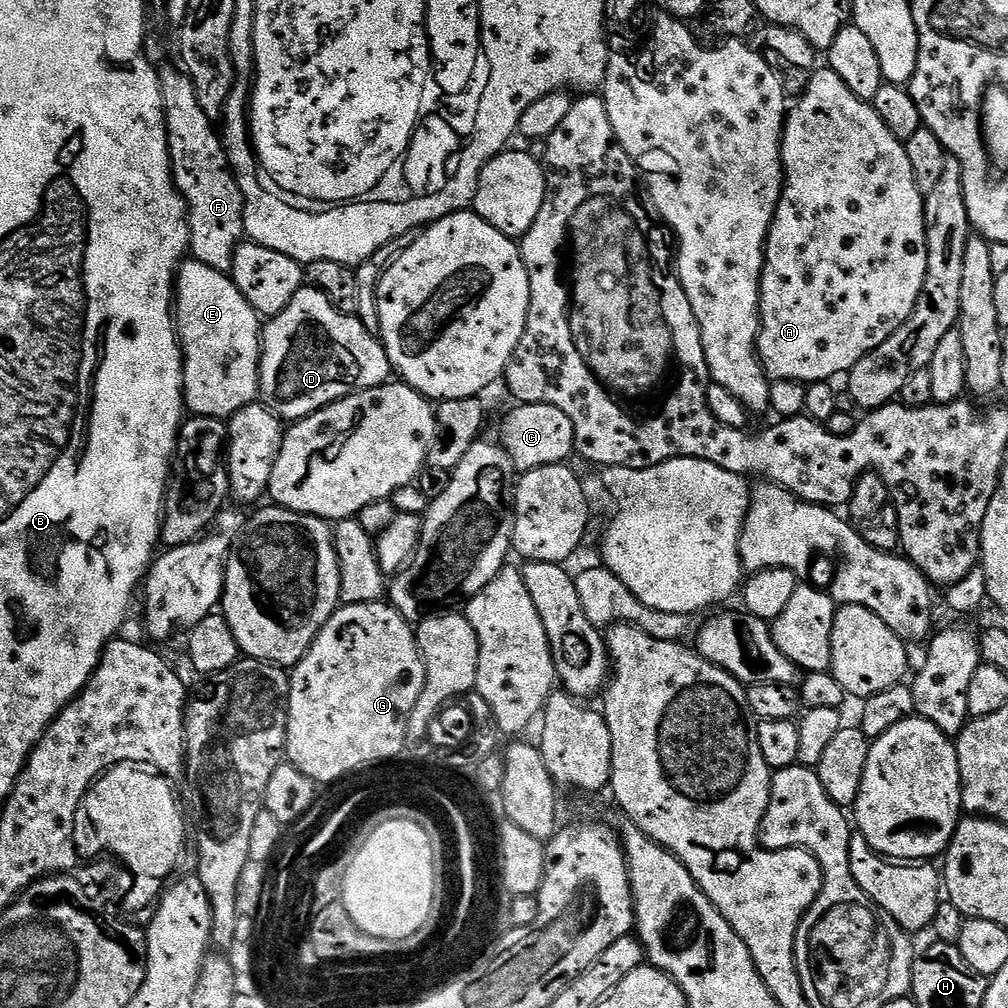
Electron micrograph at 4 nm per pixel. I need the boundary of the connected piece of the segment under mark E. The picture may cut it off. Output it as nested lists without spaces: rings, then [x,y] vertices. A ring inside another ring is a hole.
[[[193,258],[181,263],[174,289],[176,335],[184,352],[184,402],[195,416],[230,418],[248,404],[257,403],[260,394],[260,333],[262,317],[246,302],[242,290],[227,272],[204,265]]]

